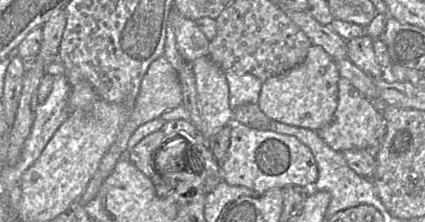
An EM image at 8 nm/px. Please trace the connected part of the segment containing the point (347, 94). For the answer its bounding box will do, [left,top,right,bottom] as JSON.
[317,77,386,157]

